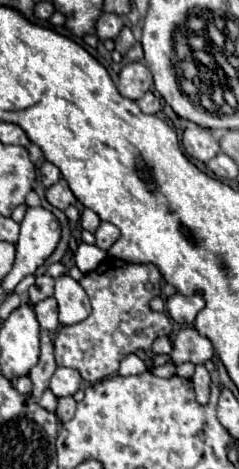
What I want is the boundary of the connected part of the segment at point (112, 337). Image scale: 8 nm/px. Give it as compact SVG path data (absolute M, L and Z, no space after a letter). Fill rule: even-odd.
M105 258L93 272L85 274L83 280L79 282L83 286L83 290L87 292L93 312L87 320L83 320L81 324L75 326L65 326L63 330L59 330L57 338L55 338L55 360L57 366L69 366L79 370L81 378L95 384L103 378L109 378L113 374L117 374L119 370L119 362L137 352L137 348L145 348L151 350L151 344L155 338L159 336L171 336L171 322L167 318L167 314L163 312L155 312L149 308L151 298L159 296L161 292L161 274L153 264L131 264L119 258Z

